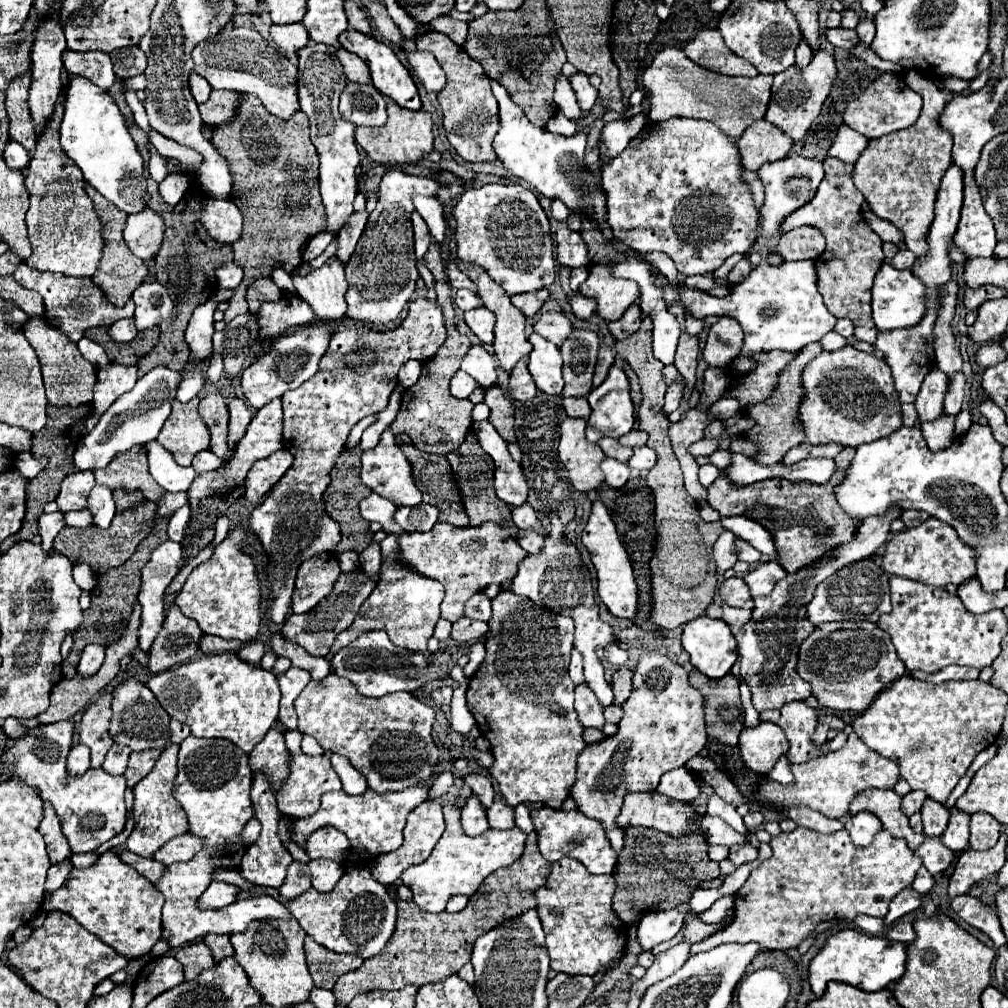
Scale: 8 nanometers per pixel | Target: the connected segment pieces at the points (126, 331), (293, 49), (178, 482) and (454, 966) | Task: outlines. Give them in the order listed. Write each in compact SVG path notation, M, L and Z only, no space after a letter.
M121 319L109 327L109 337L115 343L129 343L135 339L135 335L137 335L137 329L133 325L133 319Z
M301 23L295 25L271 25L271 39L283 53L297 53L309 43L307 29Z
M151 441L145 445L147 455L149 455L149 473L153 479L169 493L177 491L187 491L191 481L195 479L195 469L193 467L183 467L177 465L177 461L171 457L163 445L157 441Z
M531 831L527 835L525 853L519 861L509 865L507 869L499 869L497 873L491 873L481 887L491 887L491 899L485 899L483 895L469 897L469 903L459 913L425 913L421 911L413 901L397 901L397 929L383 949L383 953L365 959L363 965L355 971L349 971L347 975L341 975L333 987L333 993L337 997L339 1005L349 1005L349 1001L363 991L371 989L403 989L405 985L427 985L435 983L439 979L445 979L453 973L457 973L471 957L471 949L477 937L493 929L495 925L501 925L505 919L517 917L529 909L535 909L535 895L533 891L545 883L549 875L549 861L539 853L537 845L537 833Z

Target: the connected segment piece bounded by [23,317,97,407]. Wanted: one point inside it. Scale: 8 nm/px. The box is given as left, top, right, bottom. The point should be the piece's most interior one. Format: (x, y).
(66, 383)

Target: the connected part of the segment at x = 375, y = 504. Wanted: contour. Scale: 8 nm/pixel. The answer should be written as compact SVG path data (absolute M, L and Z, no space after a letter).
M371 493L367 495L363 501L361 501L361 515L367 519L367 521L377 521L381 523L383 531L385 533L399 533L403 535L405 531L395 523L395 505L391 501L387 501L385 497L377 495L377 493Z

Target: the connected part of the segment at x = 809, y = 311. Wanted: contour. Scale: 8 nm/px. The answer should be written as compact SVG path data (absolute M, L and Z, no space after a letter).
M785 261L779 267L771 267L761 263L751 269L751 273L731 289L729 297L715 297L689 287L679 281L669 281L667 277L655 277L659 285L663 285L663 297L667 297L669 305L677 305L687 311L691 317L705 321L709 316L729 316L739 321L745 333L745 345L731 361L731 369L739 373L747 373L755 369L757 361L753 361L755 353L769 353L773 349L779 351L799 351L809 343L817 342L823 335L833 330L837 319L829 313L823 303L823 297L817 291L817 275L815 261Z

